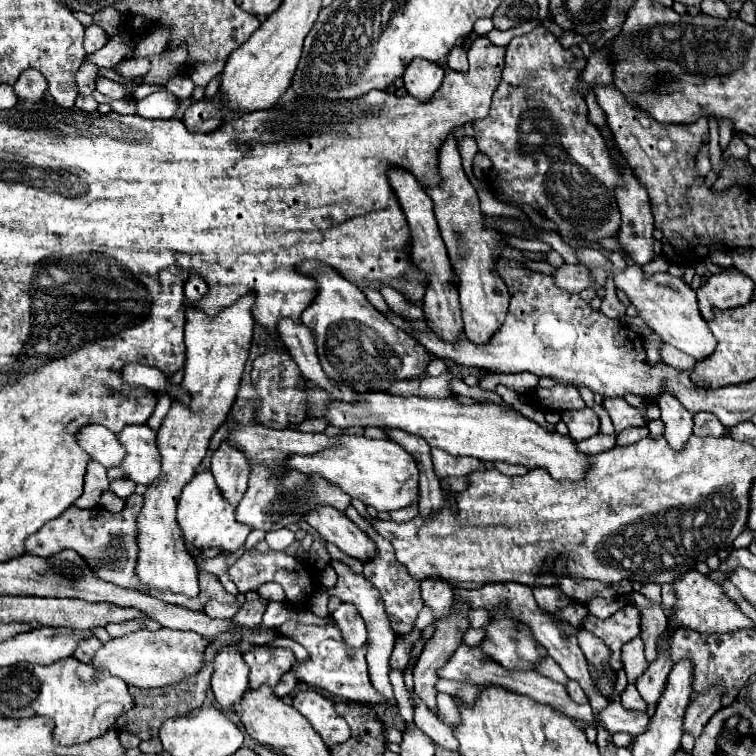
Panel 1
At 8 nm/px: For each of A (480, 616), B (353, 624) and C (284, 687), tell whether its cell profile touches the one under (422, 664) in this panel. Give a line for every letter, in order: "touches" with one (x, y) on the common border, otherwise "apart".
A: touches (467, 618)
B: apart
C: apart

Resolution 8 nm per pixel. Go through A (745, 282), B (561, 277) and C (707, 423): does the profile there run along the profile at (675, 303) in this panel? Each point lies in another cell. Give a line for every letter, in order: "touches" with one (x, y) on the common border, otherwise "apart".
A: touches (698, 307)
B: touches (585, 266)
C: apart

